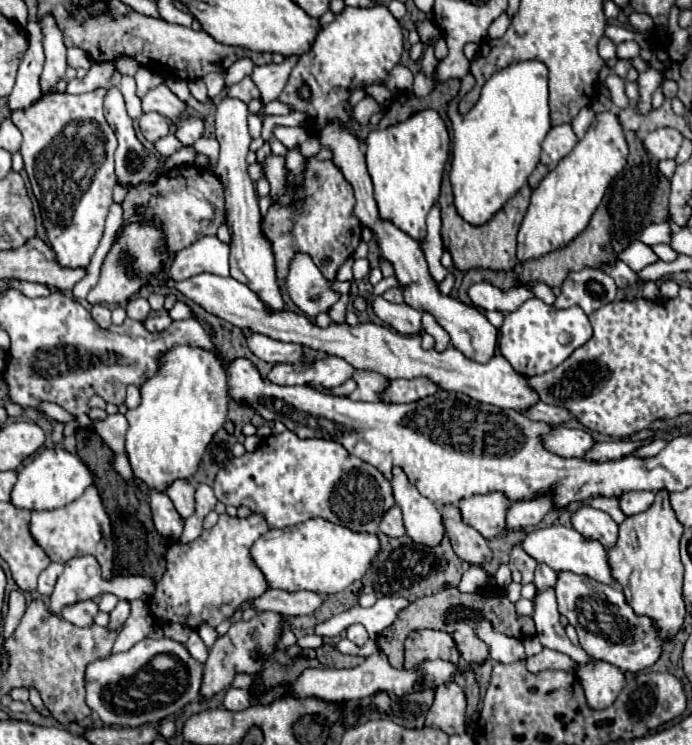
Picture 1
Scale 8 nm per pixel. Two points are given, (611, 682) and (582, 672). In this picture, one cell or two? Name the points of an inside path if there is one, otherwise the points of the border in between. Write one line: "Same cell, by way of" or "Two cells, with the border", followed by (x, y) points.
Same cell, by way of (596, 684)

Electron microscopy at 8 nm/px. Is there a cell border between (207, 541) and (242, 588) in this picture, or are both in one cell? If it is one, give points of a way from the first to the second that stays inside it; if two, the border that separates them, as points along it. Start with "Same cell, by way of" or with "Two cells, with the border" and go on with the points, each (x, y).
Same cell, by way of (224, 564)

